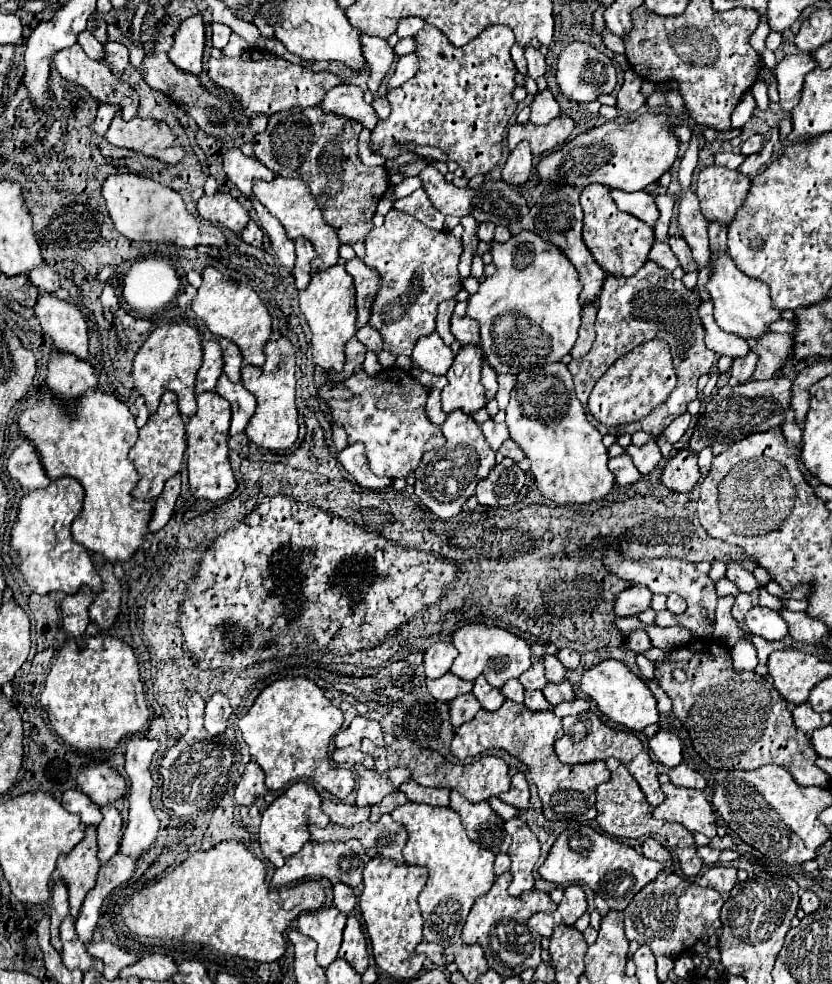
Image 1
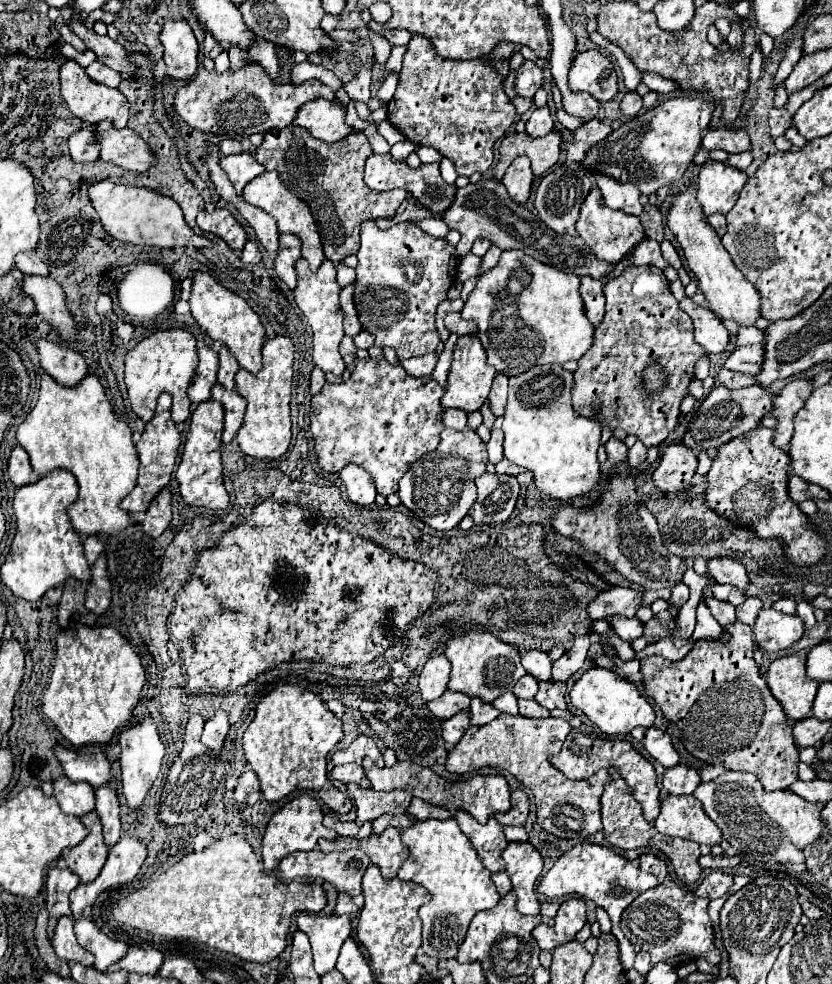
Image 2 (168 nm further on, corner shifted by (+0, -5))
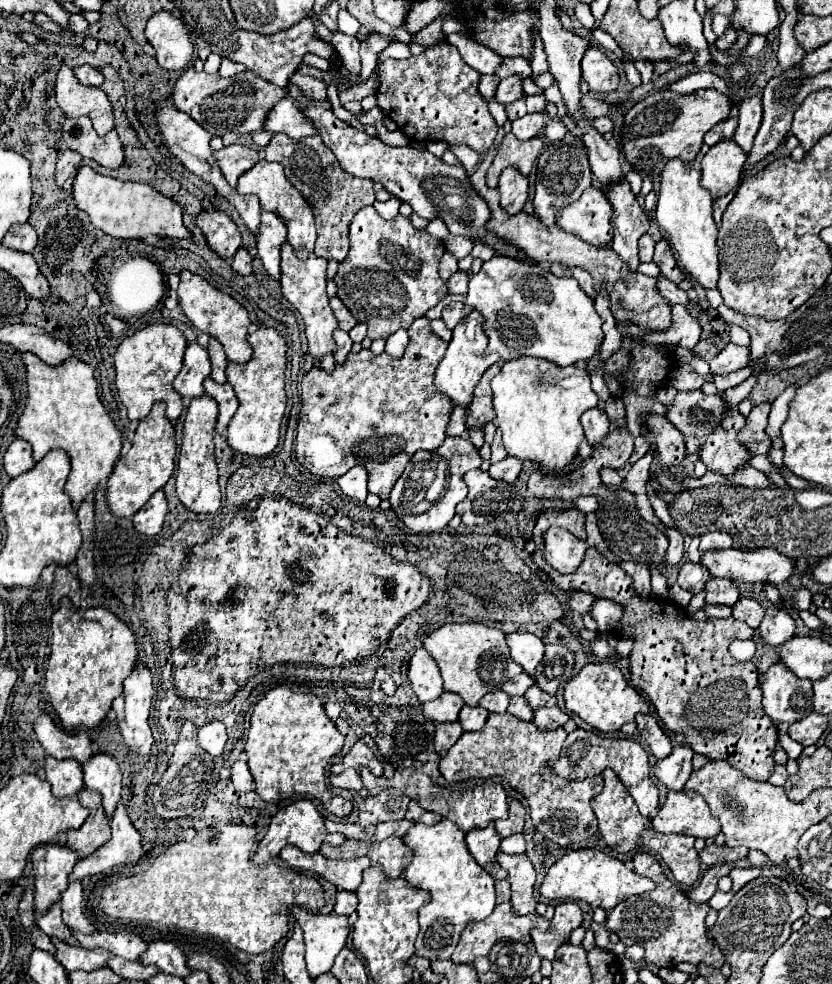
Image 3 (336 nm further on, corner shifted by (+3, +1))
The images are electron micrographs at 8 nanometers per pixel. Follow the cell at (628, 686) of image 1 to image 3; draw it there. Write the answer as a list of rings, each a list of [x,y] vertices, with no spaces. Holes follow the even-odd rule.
[[[610,660],[596,662],[596,664],[586,664],[572,680],[566,682],[564,686],[564,700],[566,700],[566,710],[588,722],[592,728],[600,732],[616,732],[620,730],[622,724],[634,722],[634,716],[638,712],[648,714],[648,702],[626,684],[622,672],[618,666]]]

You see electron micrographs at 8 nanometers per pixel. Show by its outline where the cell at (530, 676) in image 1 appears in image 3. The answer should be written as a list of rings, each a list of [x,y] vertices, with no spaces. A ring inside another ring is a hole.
[[[518,674],[518,676],[514,676],[512,680],[508,680],[504,686],[502,686],[502,690],[508,694],[508,696],[524,696],[524,692],[530,688],[534,684],[534,680],[532,680],[532,676],[528,676],[528,674]]]

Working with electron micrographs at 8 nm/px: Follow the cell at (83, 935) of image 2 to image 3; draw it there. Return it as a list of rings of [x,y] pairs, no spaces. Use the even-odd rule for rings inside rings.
[[[70,882],[68,888],[60,896],[62,906],[62,918],[68,928],[76,928],[82,932],[92,932],[94,926],[86,920],[82,912],[82,882]]]

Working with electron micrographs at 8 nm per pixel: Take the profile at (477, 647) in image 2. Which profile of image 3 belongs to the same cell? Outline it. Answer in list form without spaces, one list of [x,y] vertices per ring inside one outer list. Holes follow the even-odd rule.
[[[444,624],[424,640],[424,650],[440,666],[444,690],[462,696],[466,706],[476,706],[486,692],[500,690],[506,680],[522,672],[522,666],[510,658],[504,632],[486,624]]]

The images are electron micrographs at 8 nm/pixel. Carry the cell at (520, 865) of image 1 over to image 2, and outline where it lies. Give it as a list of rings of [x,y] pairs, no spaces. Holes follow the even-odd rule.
[[[509,842],[503,850],[507,874],[517,894],[517,910],[521,914],[539,914],[535,882],[543,868],[543,858],[531,842]]]

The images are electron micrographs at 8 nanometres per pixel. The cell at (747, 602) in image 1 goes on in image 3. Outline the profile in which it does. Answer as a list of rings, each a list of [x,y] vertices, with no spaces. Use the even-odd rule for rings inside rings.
[[[740,598],[732,608],[732,616],[736,620],[744,620],[750,628],[756,630],[760,626],[760,620],[764,618],[764,608],[752,598]]]

